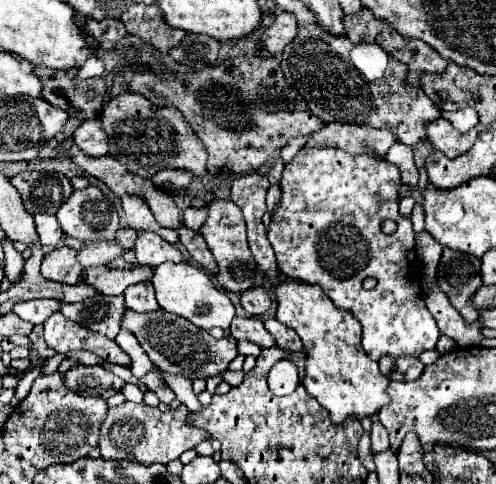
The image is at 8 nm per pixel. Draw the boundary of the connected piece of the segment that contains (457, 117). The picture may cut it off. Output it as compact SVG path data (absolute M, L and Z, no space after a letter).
M462 108L456 112L442 112L442 118L448 118L452 122L452 126L458 128L462 134L478 124L478 112L474 108Z

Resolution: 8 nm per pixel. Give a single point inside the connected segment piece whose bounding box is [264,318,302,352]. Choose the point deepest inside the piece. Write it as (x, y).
(285, 338)

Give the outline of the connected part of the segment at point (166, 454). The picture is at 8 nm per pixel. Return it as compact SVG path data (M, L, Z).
M124 402L120 406L110 408L108 418L100 428L98 448L102 452L102 458L132 460L144 466L150 466L154 462L168 464L170 460L180 458L182 452L194 448L196 444L208 438L208 432L200 428L190 428L186 424L186 414L186 406L180 406L176 412L162 412L158 410L158 406L134 402Z

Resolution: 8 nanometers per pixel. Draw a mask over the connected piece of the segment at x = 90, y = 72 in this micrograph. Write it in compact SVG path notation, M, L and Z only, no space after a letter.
M98 56L88 58L88 60L84 62L84 66L82 66L82 68L78 70L78 74L76 74L76 78L80 78L80 80L92 78L92 76L104 76L104 62L102 62L102 58L98 58Z

